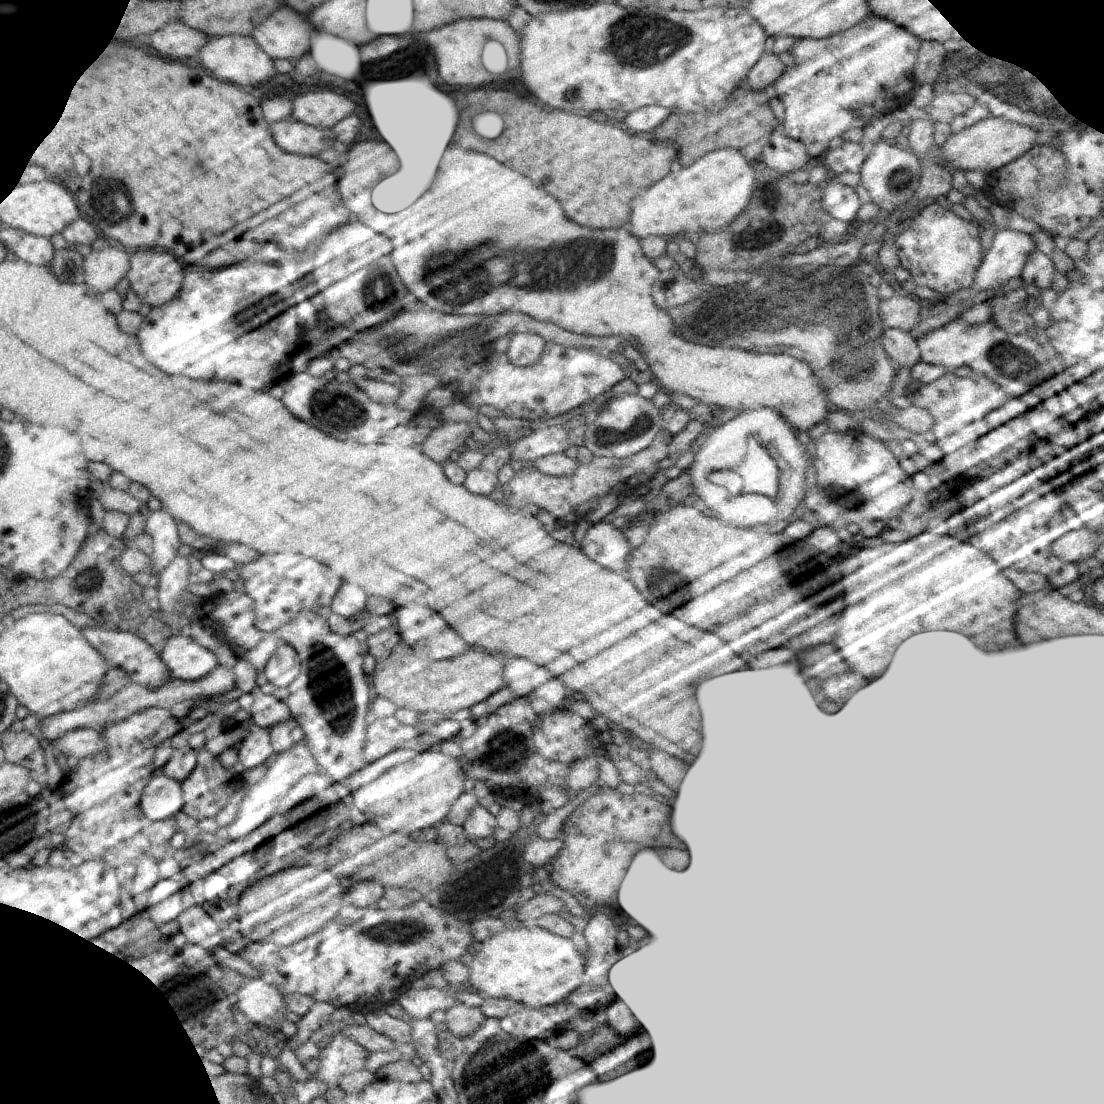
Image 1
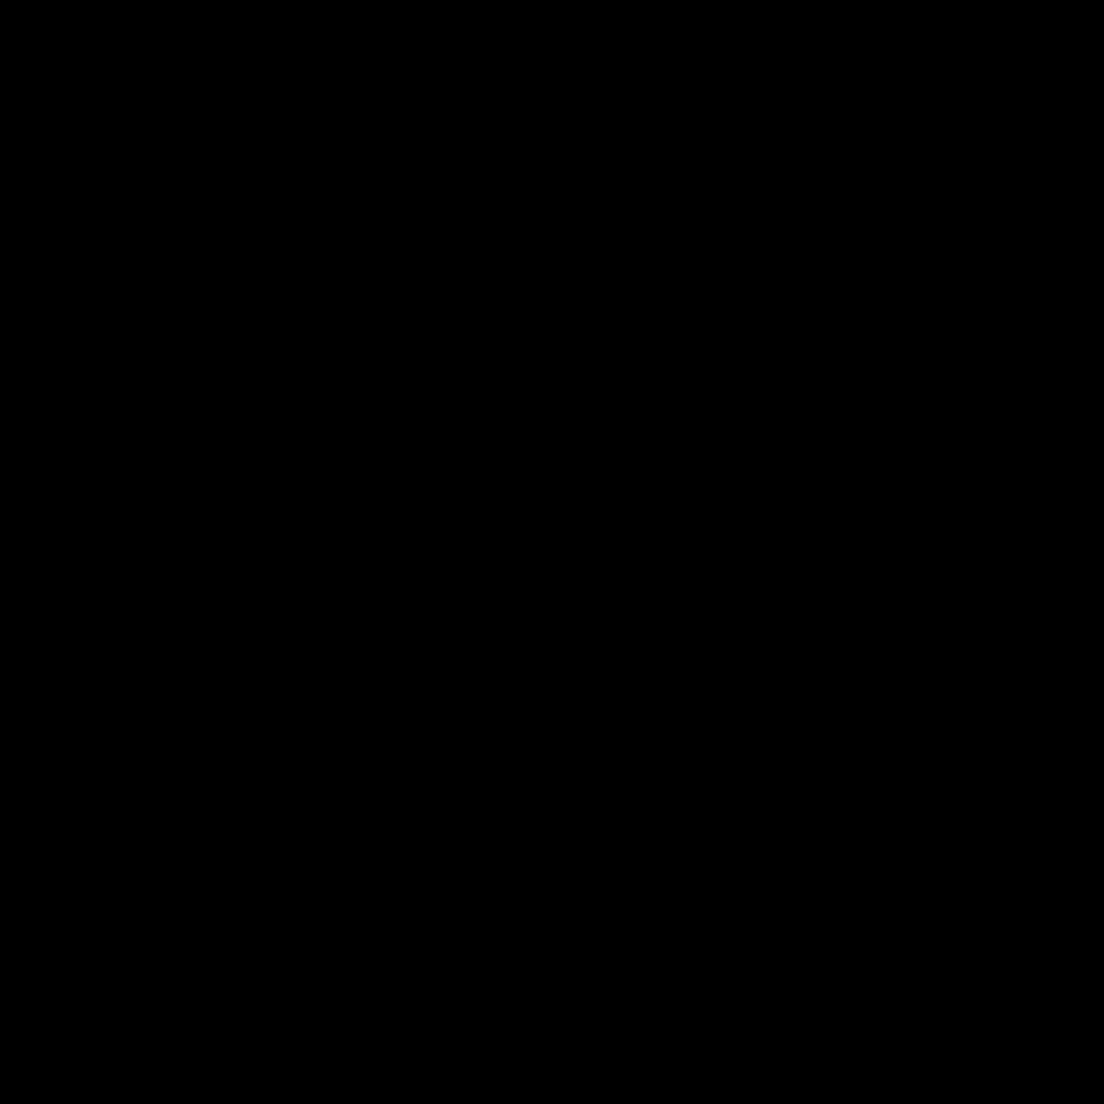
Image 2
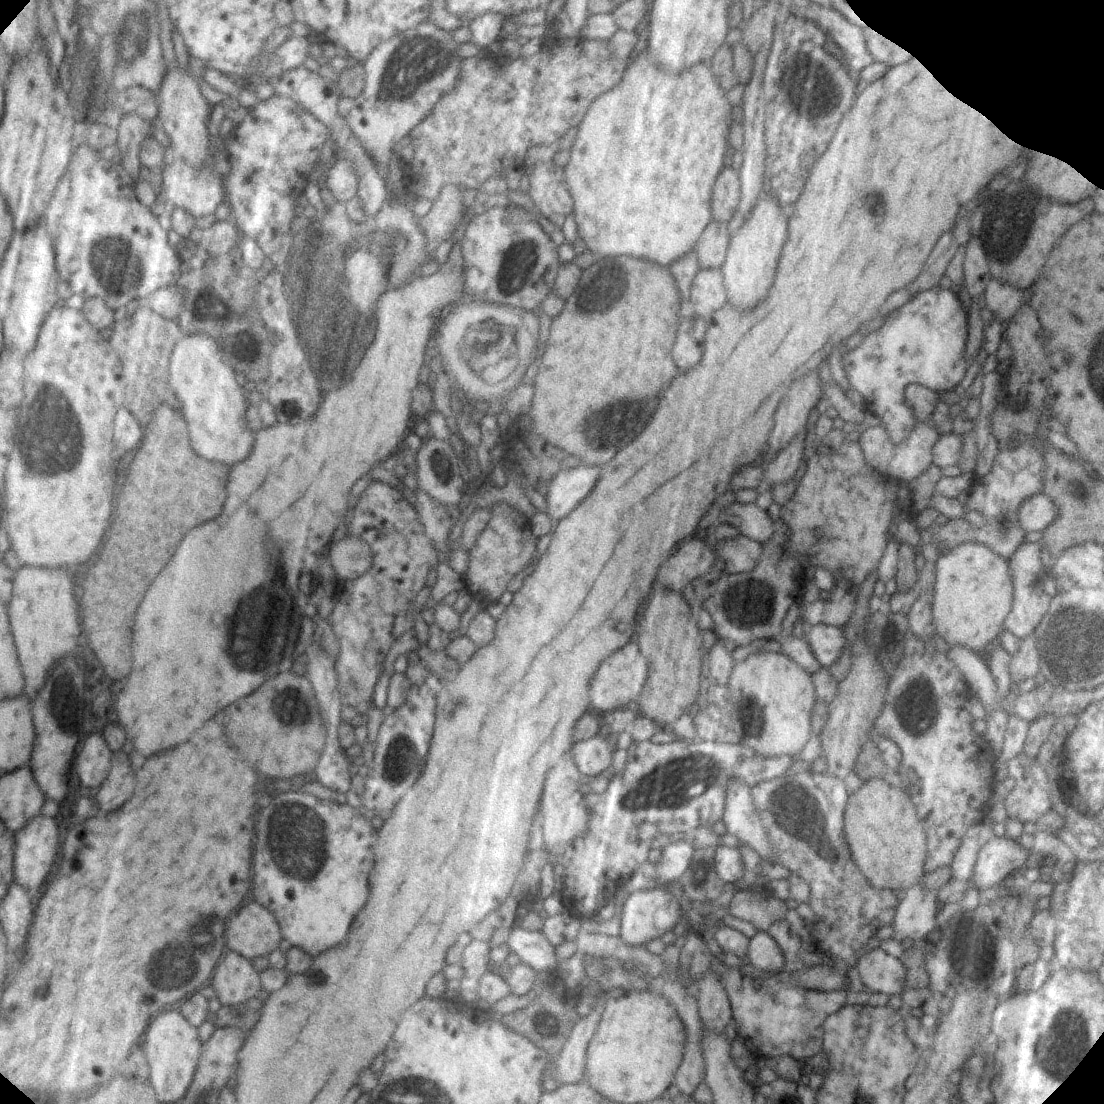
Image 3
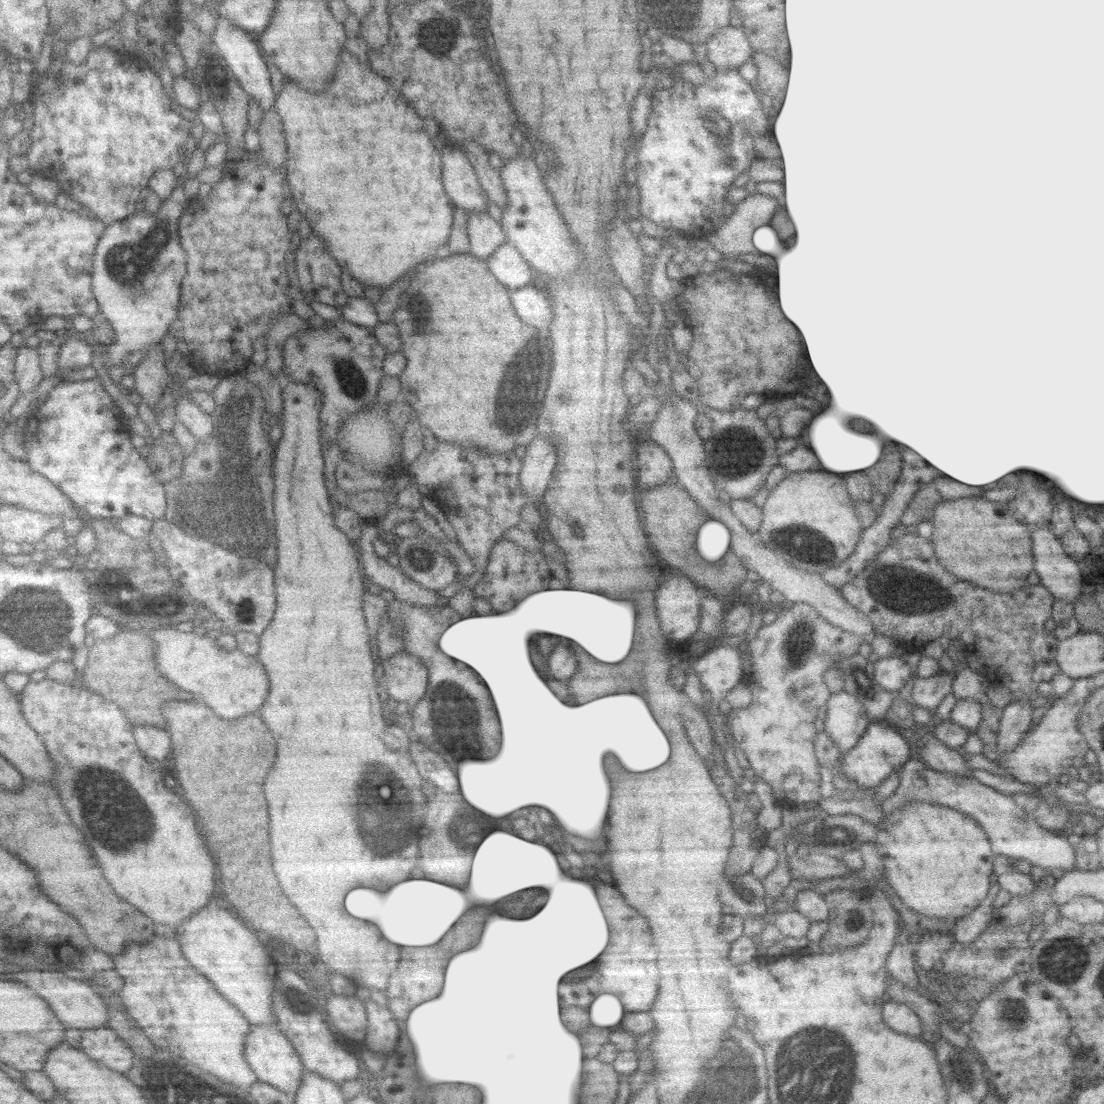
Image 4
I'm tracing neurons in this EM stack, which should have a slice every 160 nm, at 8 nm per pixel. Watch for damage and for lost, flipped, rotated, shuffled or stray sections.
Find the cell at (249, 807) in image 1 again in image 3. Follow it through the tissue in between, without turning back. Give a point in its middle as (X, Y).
(742, 821)

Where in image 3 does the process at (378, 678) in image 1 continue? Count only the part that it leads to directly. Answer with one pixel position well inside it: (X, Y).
(667, 634)

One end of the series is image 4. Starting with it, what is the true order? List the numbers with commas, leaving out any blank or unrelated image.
4, 3, 1

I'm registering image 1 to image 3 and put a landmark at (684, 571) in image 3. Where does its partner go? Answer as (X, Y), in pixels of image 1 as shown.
(543, 685)

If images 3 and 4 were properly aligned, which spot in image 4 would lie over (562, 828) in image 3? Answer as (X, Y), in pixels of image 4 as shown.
(740, 754)

